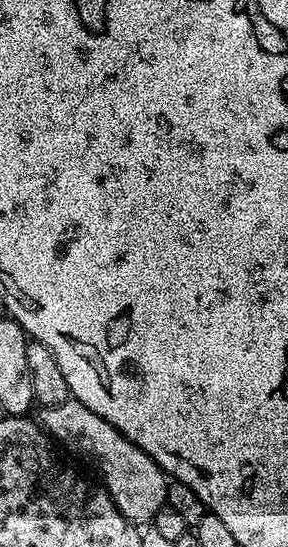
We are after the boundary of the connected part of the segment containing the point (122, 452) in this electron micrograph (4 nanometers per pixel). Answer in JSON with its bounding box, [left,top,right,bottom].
[36,397,168,523]

